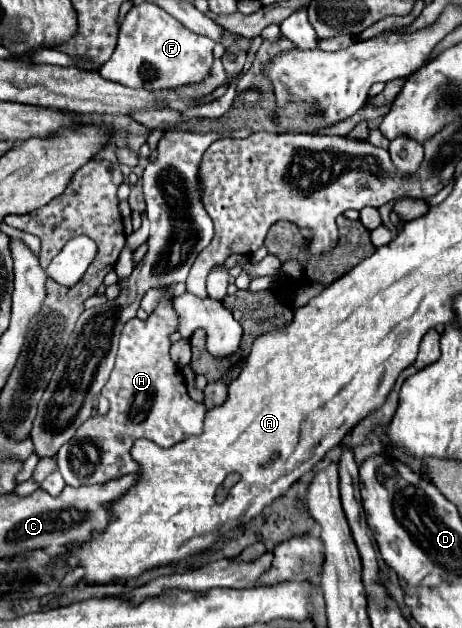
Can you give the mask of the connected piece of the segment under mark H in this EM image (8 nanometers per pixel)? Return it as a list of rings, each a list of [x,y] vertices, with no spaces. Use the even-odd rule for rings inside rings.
[[[162,287],[162,291],[166,293],[146,321],[134,317],[122,329],[116,365],[102,391],[110,401],[108,415],[90,417],[56,455],[58,469],[70,487],[96,485],[136,473],[140,465],[130,455],[136,439],[150,439],[160,447],[172,447],[202,431],[206,407],[188,397],[182,371],[170,359],[170,335],[178,331],[178,315],[170,287]]]

